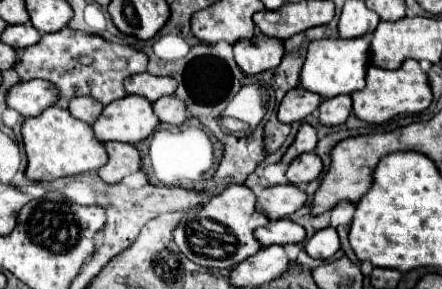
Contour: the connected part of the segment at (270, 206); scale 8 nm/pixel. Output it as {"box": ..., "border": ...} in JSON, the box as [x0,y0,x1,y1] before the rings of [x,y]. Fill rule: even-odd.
{"box":[257,184,307,220],"border":[[[281,184],[281,186],[271,186],[259,192],[257,210],[271,220],[279,220],[279,218],[291,216],[305,202],[307,202],[307,194],[299,186]]]}

